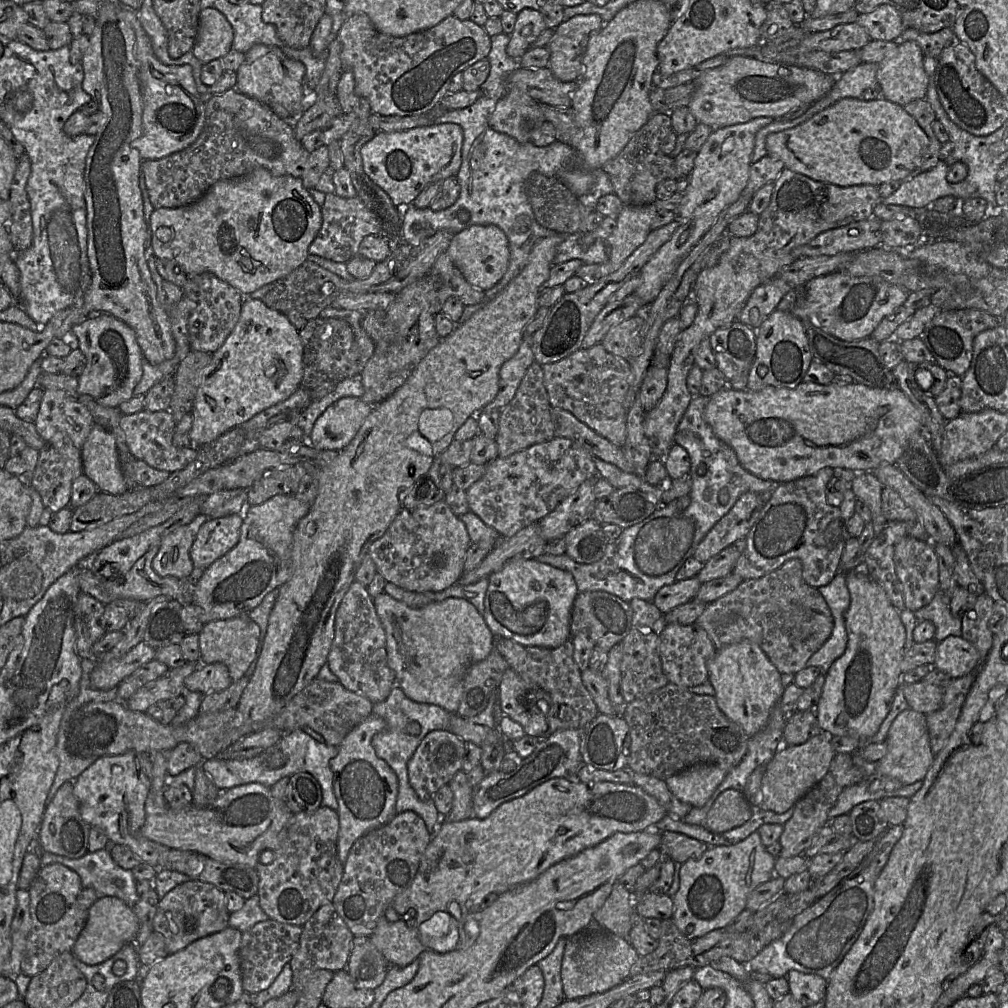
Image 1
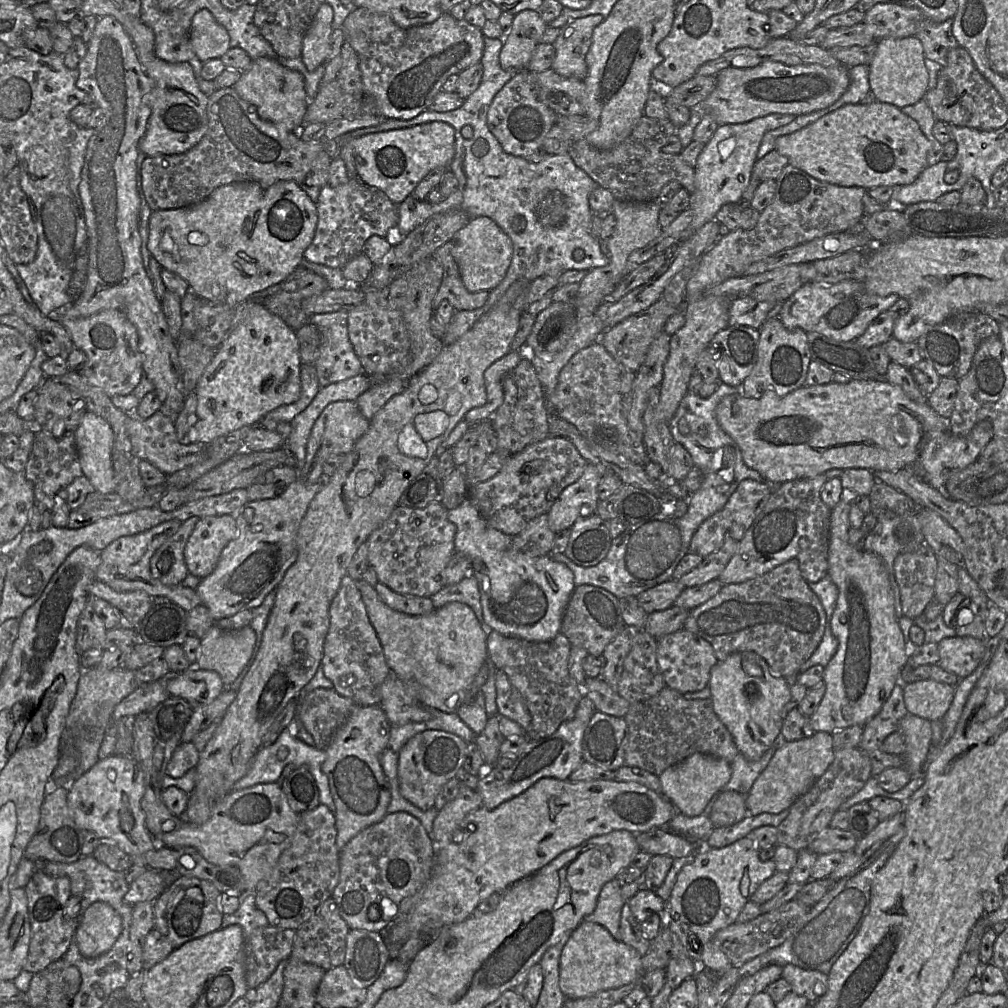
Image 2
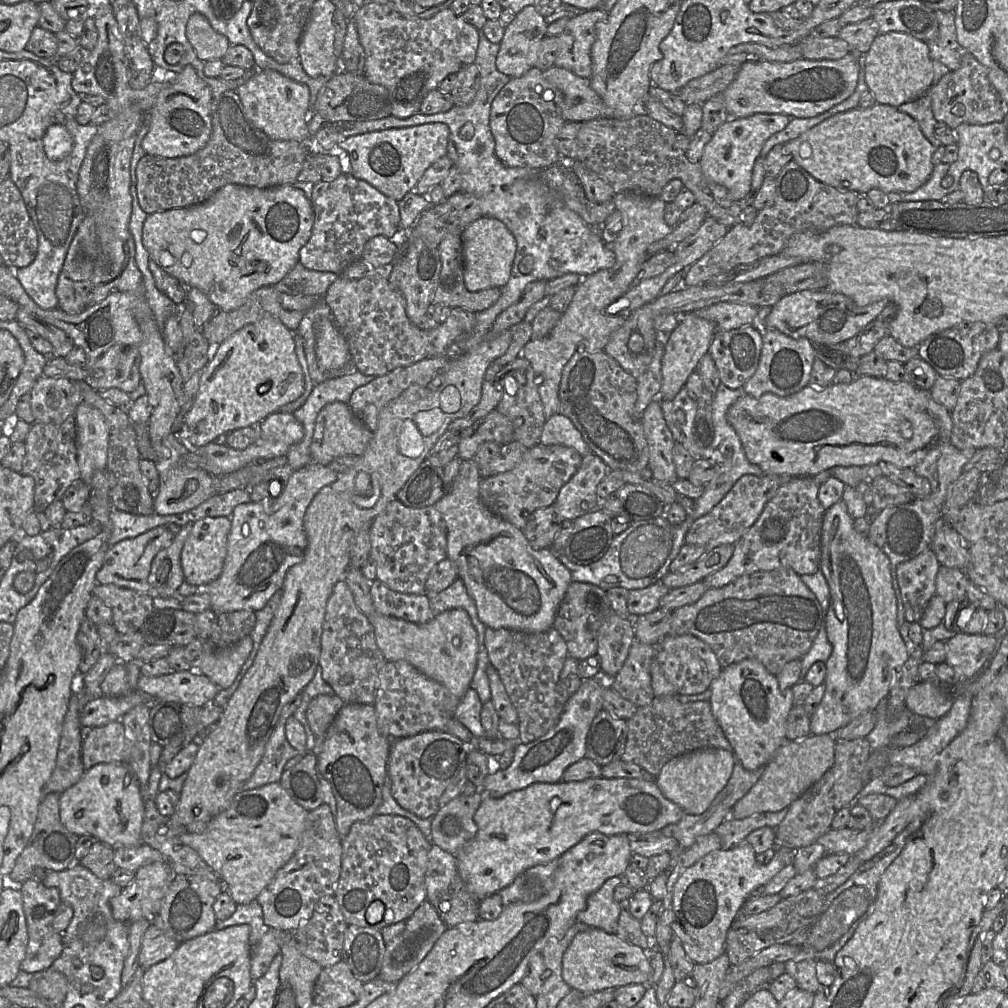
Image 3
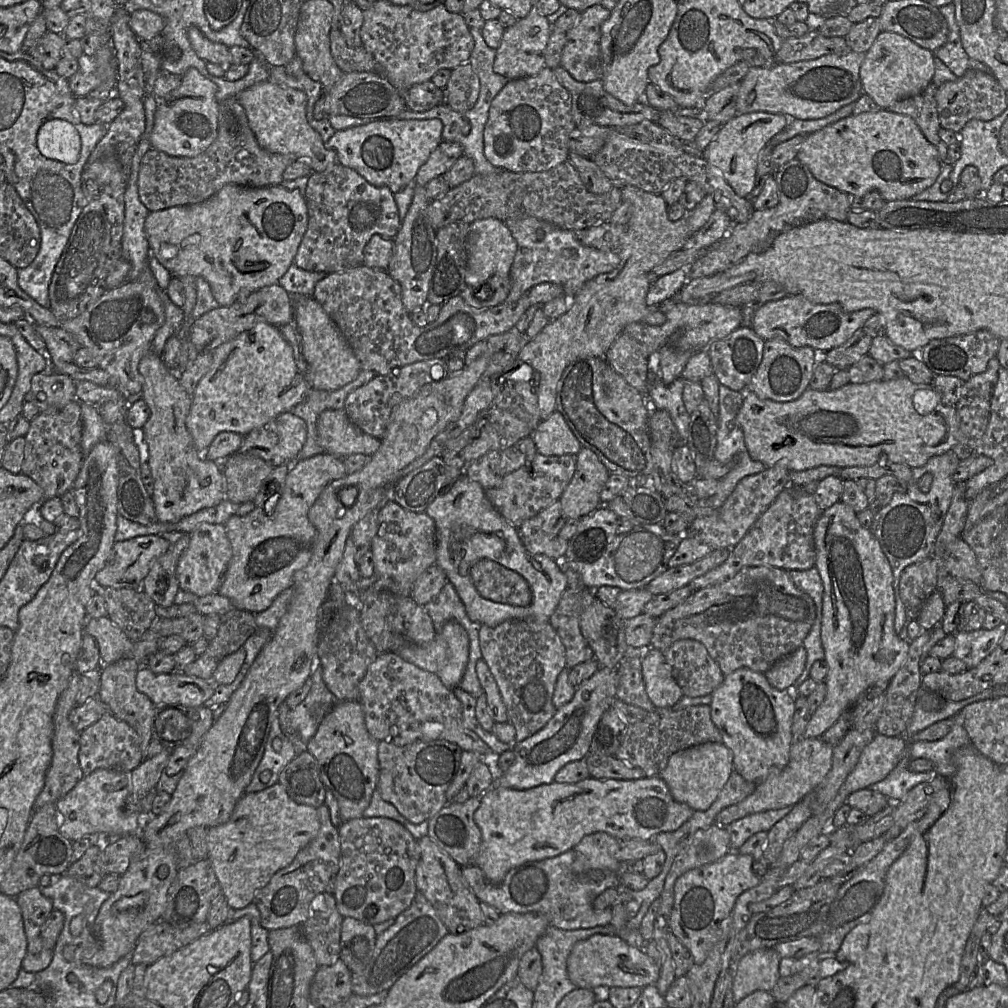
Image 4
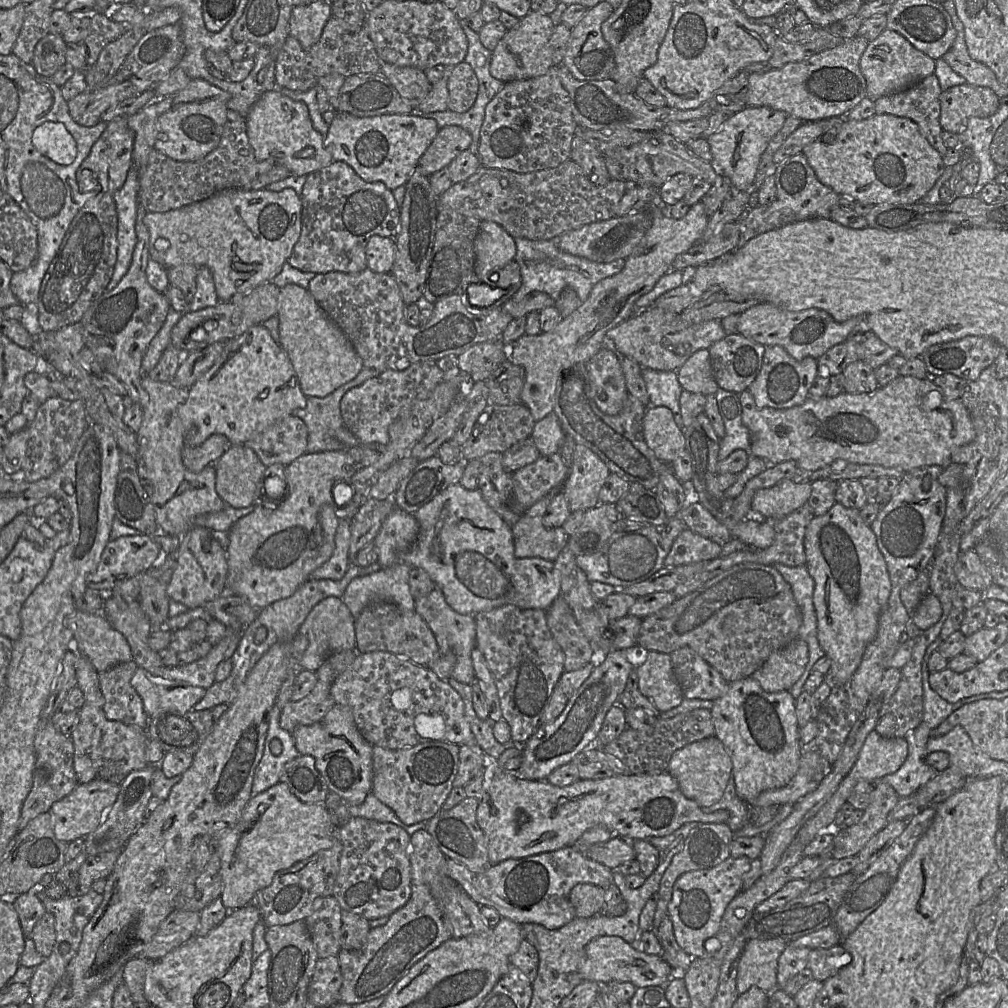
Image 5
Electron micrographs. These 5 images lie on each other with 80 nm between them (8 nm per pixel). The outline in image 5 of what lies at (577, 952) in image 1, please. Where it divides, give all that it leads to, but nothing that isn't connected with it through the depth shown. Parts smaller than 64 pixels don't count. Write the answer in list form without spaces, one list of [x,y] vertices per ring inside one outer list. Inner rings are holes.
[[[599,936],[592,939],[585,947],[585,962],[581,967],[582,980],[599,984],[610,981],[630,982],[636,988],[666,985],[674,975],[673,968],[662,956],[638,951],[618,936]]]

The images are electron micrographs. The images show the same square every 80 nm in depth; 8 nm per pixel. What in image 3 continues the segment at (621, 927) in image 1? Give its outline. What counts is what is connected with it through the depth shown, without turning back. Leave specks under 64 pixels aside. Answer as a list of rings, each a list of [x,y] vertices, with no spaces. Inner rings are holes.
[[[619,877],[607,879],[597,891],[587,898],[586,907],[577,914],[576,922],[601,928],[609,934],[616,934],[620,906],[613,894],[619,885],[622,885]]]

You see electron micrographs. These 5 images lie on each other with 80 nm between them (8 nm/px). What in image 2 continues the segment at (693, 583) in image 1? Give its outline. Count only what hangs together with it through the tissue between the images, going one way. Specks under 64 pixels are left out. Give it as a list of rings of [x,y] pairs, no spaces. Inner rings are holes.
[[[678,580],[662,582],[636,596],[639,605],[648,613],[674,606],[685,586]]]

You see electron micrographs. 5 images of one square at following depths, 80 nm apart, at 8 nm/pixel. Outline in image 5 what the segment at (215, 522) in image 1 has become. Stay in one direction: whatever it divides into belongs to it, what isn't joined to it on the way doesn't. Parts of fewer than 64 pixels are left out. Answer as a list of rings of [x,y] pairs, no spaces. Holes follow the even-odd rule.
[[[192,527],[181,538],[173,554],[174,570],[166,592],[171,600],[194,609],[226,592],[228,563],[226,548],[205,527]]]

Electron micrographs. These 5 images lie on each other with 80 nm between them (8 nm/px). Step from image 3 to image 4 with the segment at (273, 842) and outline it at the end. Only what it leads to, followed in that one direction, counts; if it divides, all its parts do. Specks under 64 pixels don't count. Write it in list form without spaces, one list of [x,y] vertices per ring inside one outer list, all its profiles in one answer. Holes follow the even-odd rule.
[[[280,783],[259,792],[245,793],[230,819],[208,828],[207,832],[208,859],[229,907],[243,909],[253,903],[256,893],[276,872],[292,863],[298,852],[317,835],[319,828],[317,809],[296,803]]]

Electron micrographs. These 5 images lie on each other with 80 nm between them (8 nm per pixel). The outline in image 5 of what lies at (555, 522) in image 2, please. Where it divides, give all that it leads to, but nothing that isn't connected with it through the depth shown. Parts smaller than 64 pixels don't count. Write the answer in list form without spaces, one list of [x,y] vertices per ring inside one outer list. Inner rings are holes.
[[[576,443],[569,475],[562,485],[571,512],[596,507],[599,492],[610,475],[607,465],[590,448]]]

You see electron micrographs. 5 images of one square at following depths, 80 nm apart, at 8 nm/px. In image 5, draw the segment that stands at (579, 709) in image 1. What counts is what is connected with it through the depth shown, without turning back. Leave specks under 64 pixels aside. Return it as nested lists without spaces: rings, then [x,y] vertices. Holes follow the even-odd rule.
[[[506,604],[479,612],[473,617],[476,623],[477,647],[484,655],[497,687],[502,719],[510,726],[511,740],[515,744],[523,744],[540,726],[540,719],[549,704],[553,689],[565,672],[563,650],[550,632],[546,611],[543,609],[522,609]]]

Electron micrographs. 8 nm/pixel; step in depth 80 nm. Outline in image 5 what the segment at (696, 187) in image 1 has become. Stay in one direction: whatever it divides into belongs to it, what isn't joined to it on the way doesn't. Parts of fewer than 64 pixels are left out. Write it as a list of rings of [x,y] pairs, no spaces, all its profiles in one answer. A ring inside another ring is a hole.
[[[745,107],[730,116],[718,131],[708,138],[713,163],[719,172],[729,179],[735,190],[750,191],[750,194],[756,191],[754,180],[762,154],[783,127],[787,116],[783,111],[768,107]]]

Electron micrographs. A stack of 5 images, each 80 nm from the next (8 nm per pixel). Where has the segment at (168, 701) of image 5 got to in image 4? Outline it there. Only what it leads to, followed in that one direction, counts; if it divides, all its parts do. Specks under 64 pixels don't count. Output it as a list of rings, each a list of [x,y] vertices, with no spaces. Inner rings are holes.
[[[142,665],[136,674],[136,687],[156,705],[180,704],[200,707],[214,693],[215,684],[180,671],[156,674]]]

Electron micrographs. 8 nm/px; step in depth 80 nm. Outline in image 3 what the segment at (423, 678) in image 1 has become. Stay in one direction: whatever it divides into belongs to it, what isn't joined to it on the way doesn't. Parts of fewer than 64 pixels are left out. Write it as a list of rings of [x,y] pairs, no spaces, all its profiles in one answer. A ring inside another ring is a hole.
[[[349,566],[343,578],[353,594],[357,607],[365,614],[372,624],[376,643],[386,661],[404,660],[409,662],[418,671],[441,683],[450,691],[451,694],[453,694],[457,699],[460,699],[470,688],[470,683],[477,665],[477,632],[468,613],[462,608],[453,608],[440,614],[435,614],[433,619],[423,624],[417,624],[400,618],[383,615],[374,607],[370,594],[370,581],[364,577],[361,569]]]

